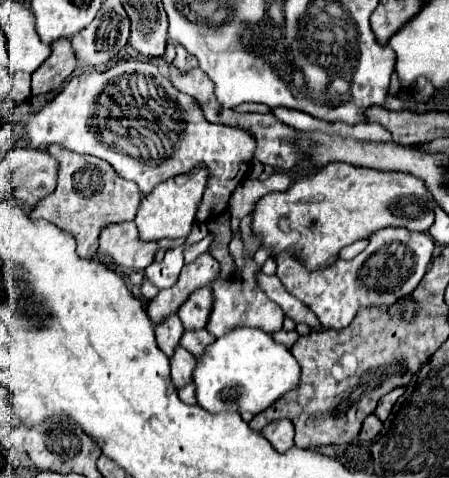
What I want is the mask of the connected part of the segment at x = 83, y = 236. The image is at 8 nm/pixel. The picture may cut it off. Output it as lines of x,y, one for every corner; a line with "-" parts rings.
56,144
48,146
48,154
58,160
58,186
52,194
48,194
36,204
30,218
48,220
58,228
70,232
76,238
78,256
94,258
102,228
110,224
134,220
140,204
140,190
136,182
128,182
126,178
120,178
108,162
96,156
76,154

